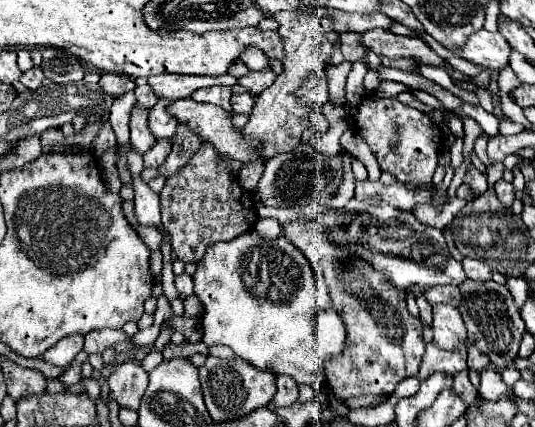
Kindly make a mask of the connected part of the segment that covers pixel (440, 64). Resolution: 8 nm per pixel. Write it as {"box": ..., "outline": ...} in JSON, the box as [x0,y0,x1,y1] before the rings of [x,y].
{"box":[362,30,454,72],"outline":[[[370,30],[362,34],[362,44],[370,48],[376,54],[382,54],[386,58],[418,58],[422,64],[432,66],[432,68],[442,68],[446,72],[454,70],[454,66],[436,54],[424,40],[418,36],[396,36],[390,30]]]}

